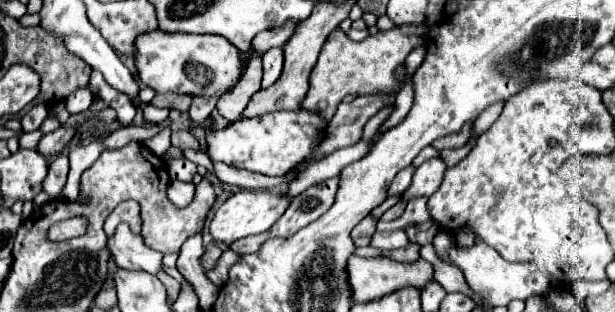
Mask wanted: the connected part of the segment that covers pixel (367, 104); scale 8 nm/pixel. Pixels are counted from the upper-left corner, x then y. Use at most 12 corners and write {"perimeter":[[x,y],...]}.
{"perimeter":[[392,97],[340,103],[310,159],[358,143],[366,121]]}

